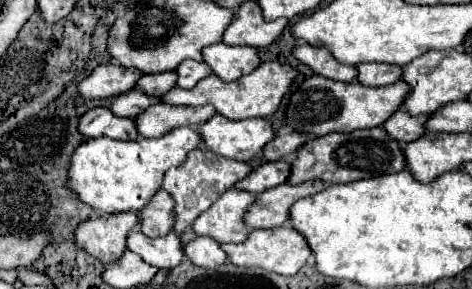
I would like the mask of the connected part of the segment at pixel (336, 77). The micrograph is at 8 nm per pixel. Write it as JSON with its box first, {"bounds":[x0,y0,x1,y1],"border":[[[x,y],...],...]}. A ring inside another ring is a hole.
{"bounds":[292,43,358,81],"border":[[[300,43],[294,47],[292,55],[300,63],[308,65],[316,75],[322,75],[332,81],[354,81],[356,73],[358,73],[356,67],[338,63],[324,47],[312,47],[308,43]]]}

